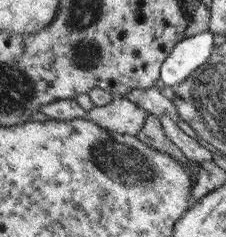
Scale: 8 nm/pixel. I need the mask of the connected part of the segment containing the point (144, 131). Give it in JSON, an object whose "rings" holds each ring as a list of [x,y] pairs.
{"rings":[[[148,115],[147,118],[144,119],[142,127],[136,134],[136,138],[139,139],[139,142],[150,146],[153,150],[164,152],[167,156],[174,158],[176,162],[191,173],[191,177],[195,177],[196,165],[187,159],[181,151],[177,149],[177,146],[163,135],[161,123],[159,123],[159,118],[155,115]]]}

